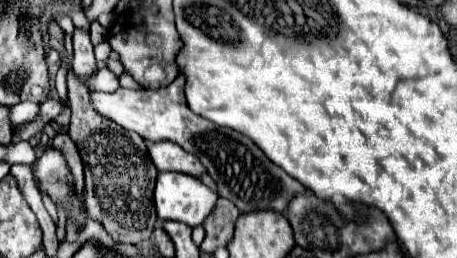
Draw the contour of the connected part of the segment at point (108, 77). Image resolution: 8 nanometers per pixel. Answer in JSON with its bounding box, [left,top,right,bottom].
[76,67,120,93]

